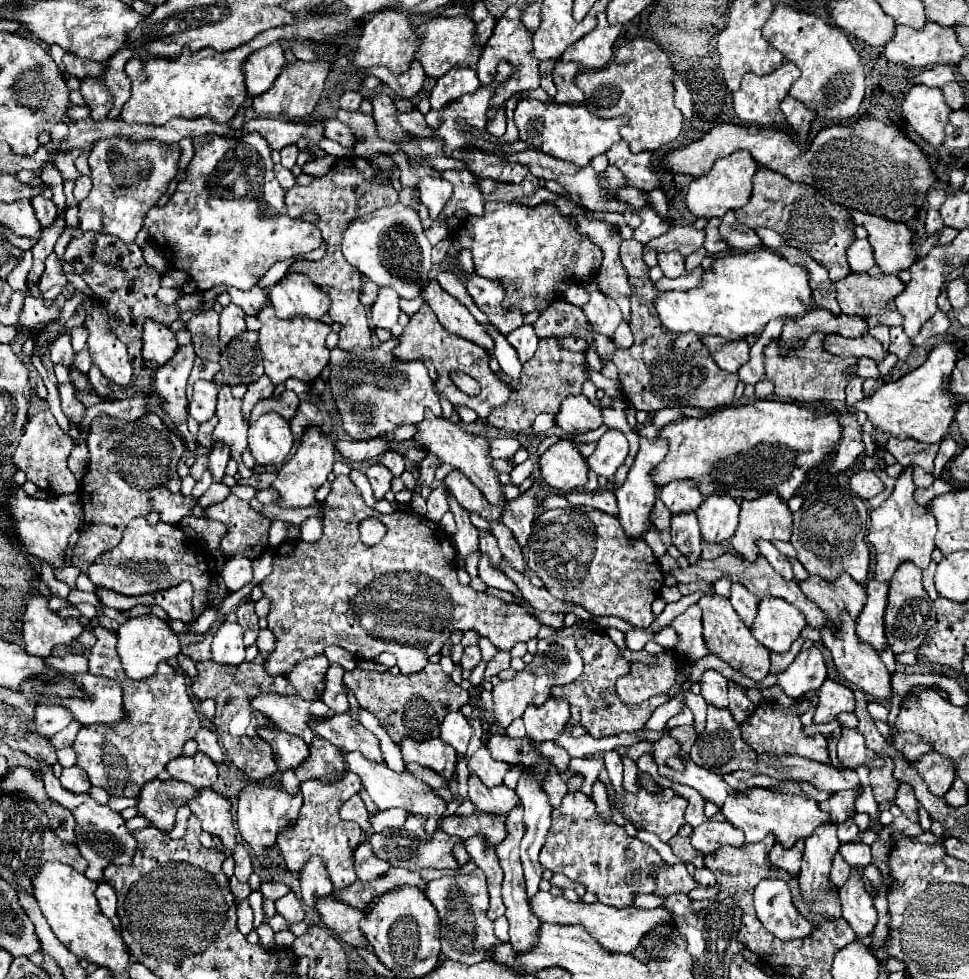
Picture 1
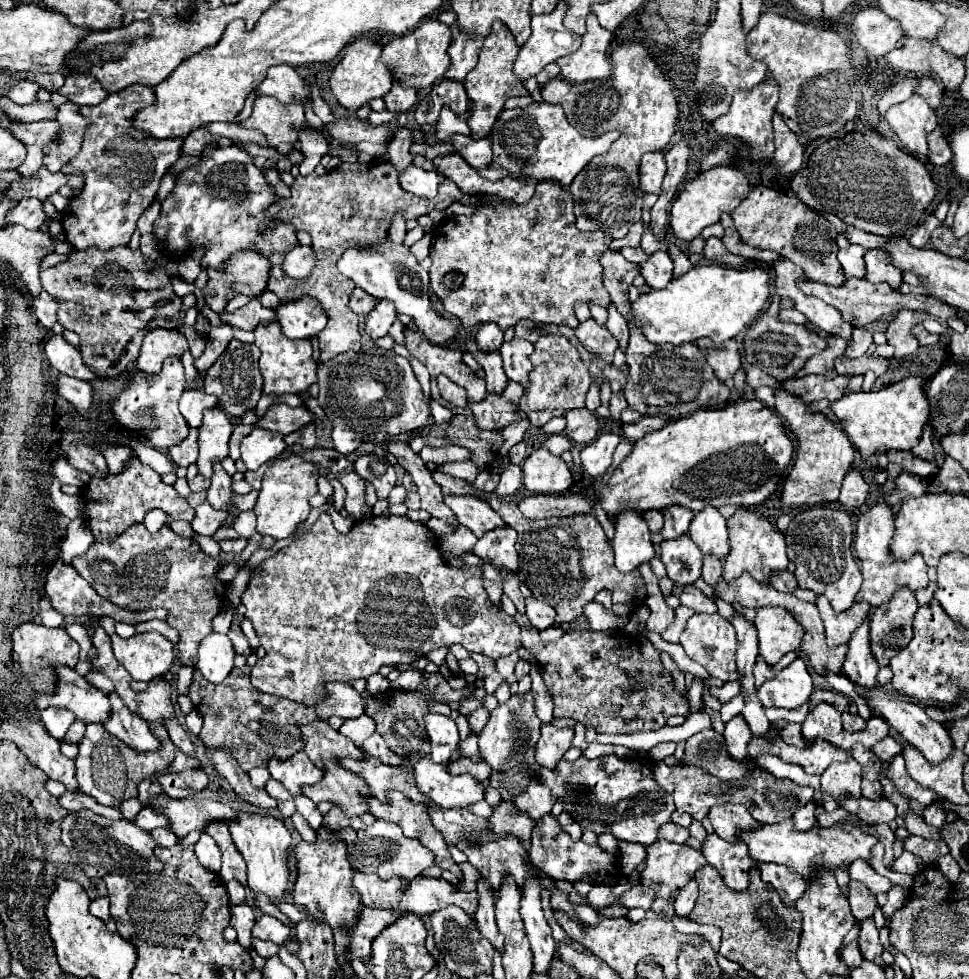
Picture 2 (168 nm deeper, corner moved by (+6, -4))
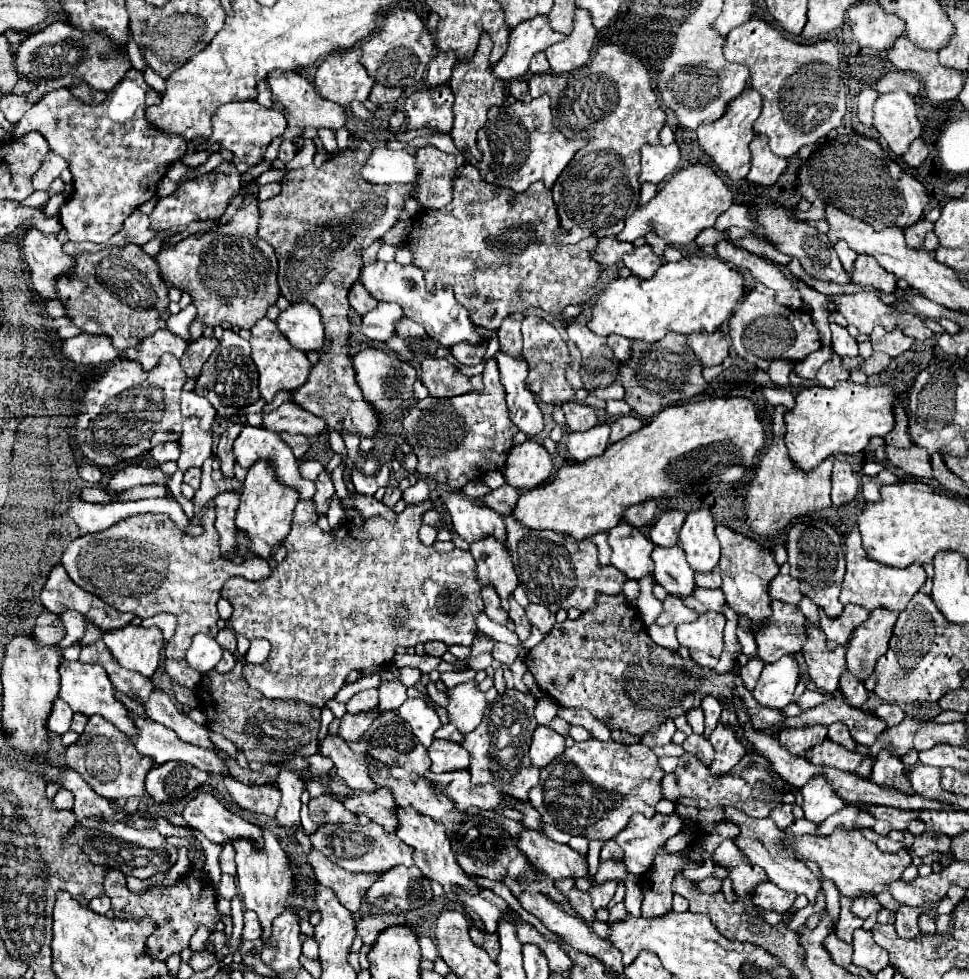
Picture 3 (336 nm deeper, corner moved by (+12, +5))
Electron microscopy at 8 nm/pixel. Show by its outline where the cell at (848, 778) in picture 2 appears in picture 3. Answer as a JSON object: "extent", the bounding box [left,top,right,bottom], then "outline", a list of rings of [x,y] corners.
{"extent":[800,780,844,826],"outline":[[[810,780],[810,784],[806,784],[800,792],[804,818],[816,826],[844,808],[844,800],[838,800],[838,796],[834,796],[834,790],[830,784],[826,784],[826,780]]]}

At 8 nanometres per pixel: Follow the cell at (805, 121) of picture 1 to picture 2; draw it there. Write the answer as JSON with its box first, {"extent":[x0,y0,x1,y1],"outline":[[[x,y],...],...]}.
{"extent":[774,113,804,175],"outline":[[[774,113],[774,129],[776,129],[776,151],[774,165],[782,175],[792,175],[802,165],[804,145],[800,143],[800,135],[788,129],[780,113]]]}

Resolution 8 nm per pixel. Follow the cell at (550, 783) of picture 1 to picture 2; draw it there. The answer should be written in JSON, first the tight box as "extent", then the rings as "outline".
{"extent":[478,693,556,821],"outline":[[[514,693],[506,703],[498,703],[498,707],[490,711],[490,719],[478,735],[482,759],[494,769],[490,785],[500,791],[502,799],[512,801],[534,821],[538,821],[544,813],[550,813],[550,809],[556,803],[550,789],[536,777],[536,769],[540,765],[534,759],[532,745],[536,745],[540,725],[542,723],[534,713],[534,693]]]}

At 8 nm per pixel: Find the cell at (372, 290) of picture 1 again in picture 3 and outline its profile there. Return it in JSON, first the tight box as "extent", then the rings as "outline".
{"extent":[348,280,378,316],"outline":[[[360,280],[350,288],[348,302],[350,302],[350,306],[352,306],[360,316],[368,314],[368,312],[374,310],[376,304],[378,304],[378,300],[374,300],[374,298],[366,292],[366,288],[364,288],[364,284],[362,284]]]}

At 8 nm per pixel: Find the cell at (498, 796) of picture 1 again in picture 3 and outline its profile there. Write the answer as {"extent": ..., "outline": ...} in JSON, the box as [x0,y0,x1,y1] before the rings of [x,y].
{"extent":[518,830,588,878],"outline":[[[526,830],[522,832],[522,840],[518,846],[528,856],[528,860],[536,866],[536,870],[546,876],[558,878],[588,878],[588,862],[576,850],[564,844],[556,844],[548,836]]]}

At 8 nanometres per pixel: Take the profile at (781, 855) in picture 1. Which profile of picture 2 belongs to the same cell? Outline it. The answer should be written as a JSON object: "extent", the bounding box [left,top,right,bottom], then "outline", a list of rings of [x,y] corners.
{"extent":[760,863,806,905],"outline":[[[768,863],[768,865],[760,865],[760,871],[762,871],[762,879],[780,893],[786,905],[794,905],[796,897],[800,897],[806,889],[804,879],[794,871],[790,871],[786,865]]]}

